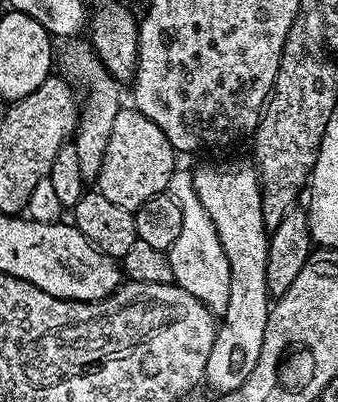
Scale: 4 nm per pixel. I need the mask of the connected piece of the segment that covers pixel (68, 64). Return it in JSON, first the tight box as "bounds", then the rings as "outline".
{"bounds":[62,39,121,183],"outline":[[[71,39],[63,49],[62,76],[70,81],[76,90],[87,89],[87,94],[81,97],[81,112],[73,134],[73,144],[77,151],[77,167],[81,179],[85,183],[98,182],[104,162],[107,159],[107,148],[113,131],[114,117],[121,108],[119,102],[120,82],[111,76],[111,72],[101,63],[91,47],[90,40]]]}

